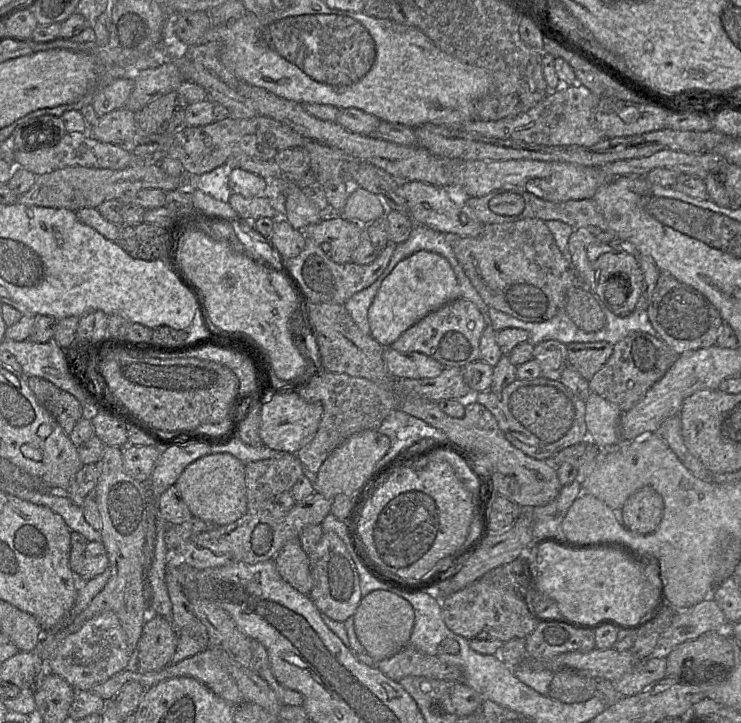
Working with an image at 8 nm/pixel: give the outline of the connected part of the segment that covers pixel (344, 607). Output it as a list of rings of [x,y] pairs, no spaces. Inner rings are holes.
[[[325,532],[315,550],[308,555],[313,588],[309,594],[318,610],[329,618],[344,622],[353,617],[362,599],[360,578],[345,543],[334,532]]]

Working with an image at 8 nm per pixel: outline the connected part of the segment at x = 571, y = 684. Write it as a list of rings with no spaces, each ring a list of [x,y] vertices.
[[[573,671],[555,672],[548,696],[563,703],[580,703],[597,696],[596,679]]]

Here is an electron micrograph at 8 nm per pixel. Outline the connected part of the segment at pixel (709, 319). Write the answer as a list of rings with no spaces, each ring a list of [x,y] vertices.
[[[661,271],[647,312],[659,338],[677,355],[716,345],[724,324],[720,312],[701,292]]]

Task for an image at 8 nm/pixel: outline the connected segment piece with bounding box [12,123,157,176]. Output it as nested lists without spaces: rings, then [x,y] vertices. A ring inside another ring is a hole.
[[[86,123],[86,130],[84,132],[66,133],[57,144],[51,147],[39,148],[34,151],[15,150],[12,163],[16,167],[22,167],[38,176],[70,166],[120,170],[130,166],[157,162],[144,160],[123,149],[120,145],[101,142],[93,138],[88,134],[88,125]]]

